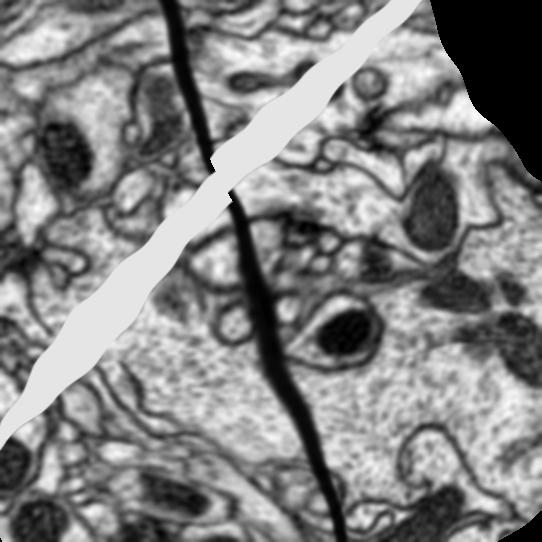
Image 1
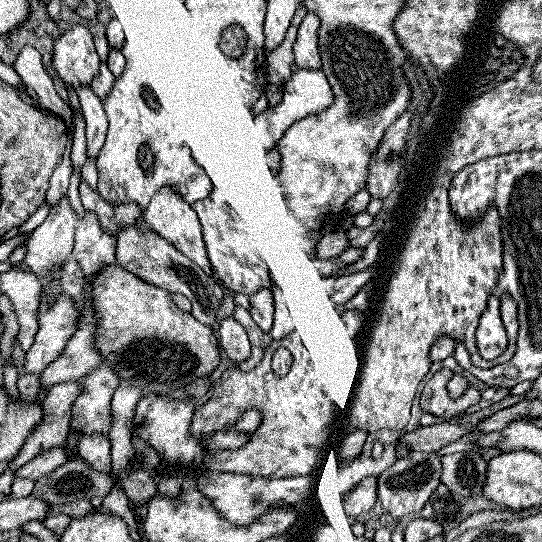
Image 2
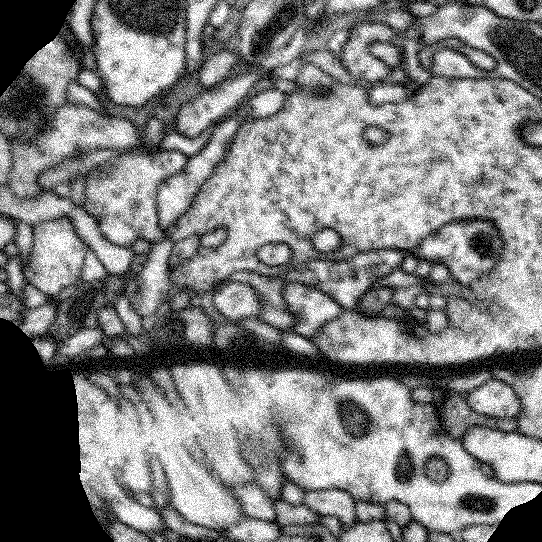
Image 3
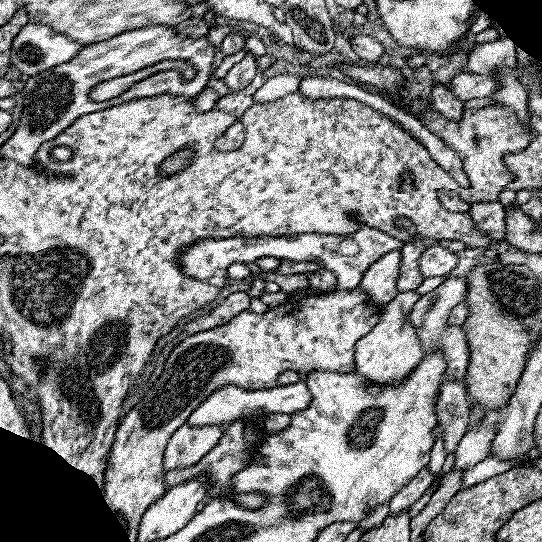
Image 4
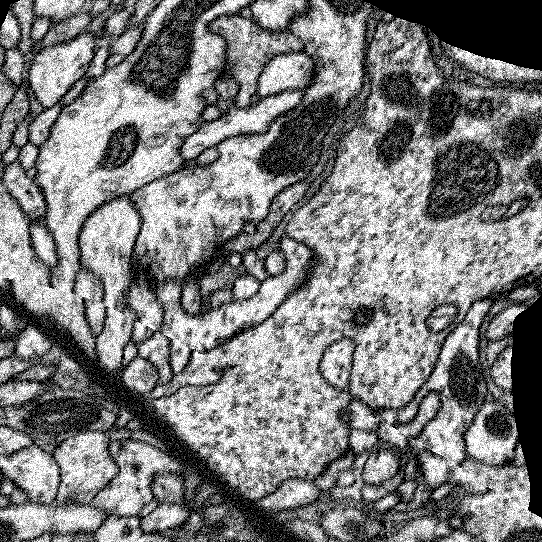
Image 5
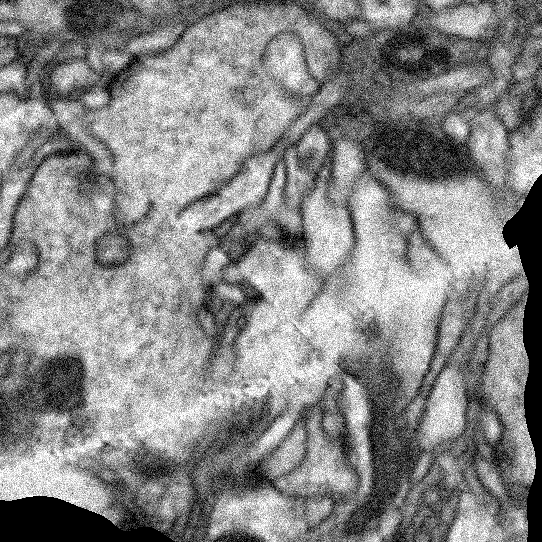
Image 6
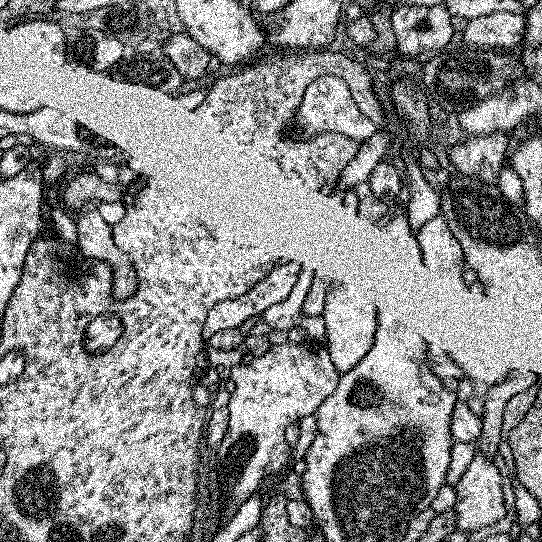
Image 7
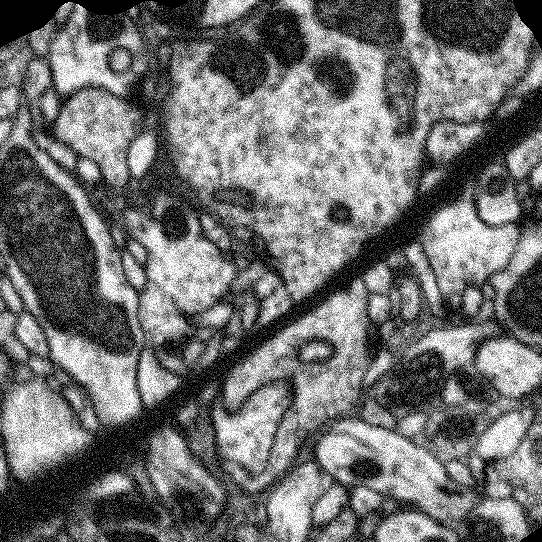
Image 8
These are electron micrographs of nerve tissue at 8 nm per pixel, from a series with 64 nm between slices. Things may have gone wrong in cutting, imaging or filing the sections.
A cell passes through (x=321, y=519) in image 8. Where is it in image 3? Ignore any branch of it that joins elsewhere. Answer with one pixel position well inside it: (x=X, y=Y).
(x=217, y=68)

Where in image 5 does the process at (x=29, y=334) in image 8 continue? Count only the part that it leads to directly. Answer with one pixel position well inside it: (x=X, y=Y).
(x=38, y=128)

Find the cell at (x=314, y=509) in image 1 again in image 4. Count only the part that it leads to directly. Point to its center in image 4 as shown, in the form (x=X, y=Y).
(x=227, y=63)

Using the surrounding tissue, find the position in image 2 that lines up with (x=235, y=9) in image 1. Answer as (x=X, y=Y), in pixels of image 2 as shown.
(x=84, y=122)

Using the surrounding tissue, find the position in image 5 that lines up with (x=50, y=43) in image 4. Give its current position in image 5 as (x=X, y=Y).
(x=490, y=449)

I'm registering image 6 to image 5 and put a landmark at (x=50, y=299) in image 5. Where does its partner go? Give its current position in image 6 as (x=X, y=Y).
(x=434, y=186)

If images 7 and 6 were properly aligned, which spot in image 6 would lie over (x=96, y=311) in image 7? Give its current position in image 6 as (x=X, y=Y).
(x=105, y=226)

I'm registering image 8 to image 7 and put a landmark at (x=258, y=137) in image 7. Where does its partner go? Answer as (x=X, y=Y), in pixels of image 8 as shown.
(x=302, y=377)

